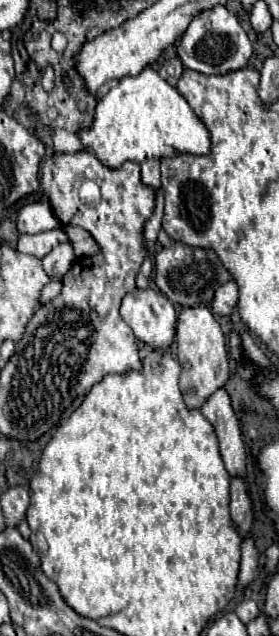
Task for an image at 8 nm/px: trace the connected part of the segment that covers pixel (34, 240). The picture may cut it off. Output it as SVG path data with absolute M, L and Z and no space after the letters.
M52 229L52 231L44 231L36 235L20 235L18 251L42 259L60 243L68 243L68 235L62 229Z

